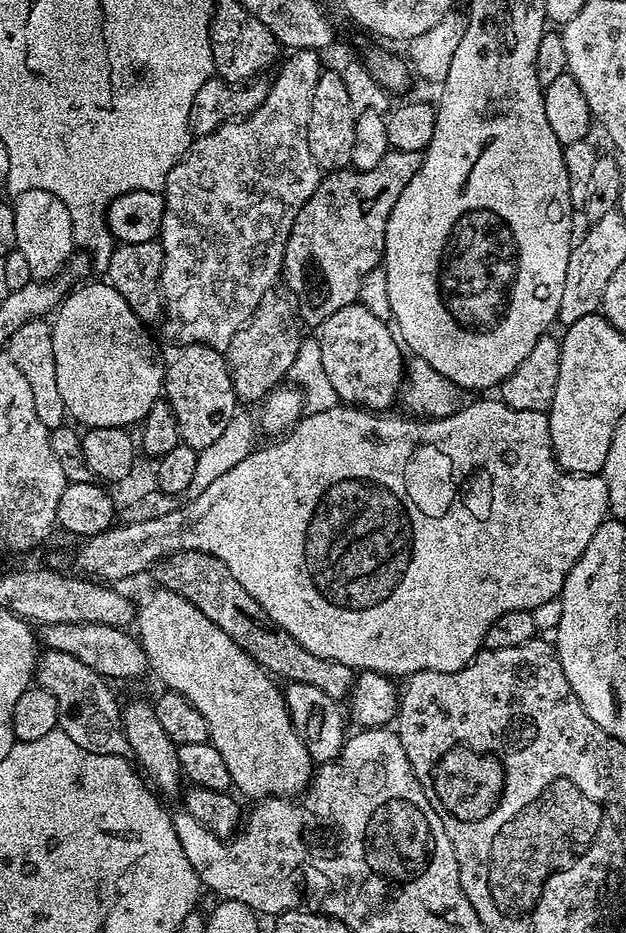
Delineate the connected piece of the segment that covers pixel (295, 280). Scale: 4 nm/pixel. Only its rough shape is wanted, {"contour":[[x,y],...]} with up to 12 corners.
{"contour":[[423,161],[321,175],[282,269],[312,326],[357,303]]}

